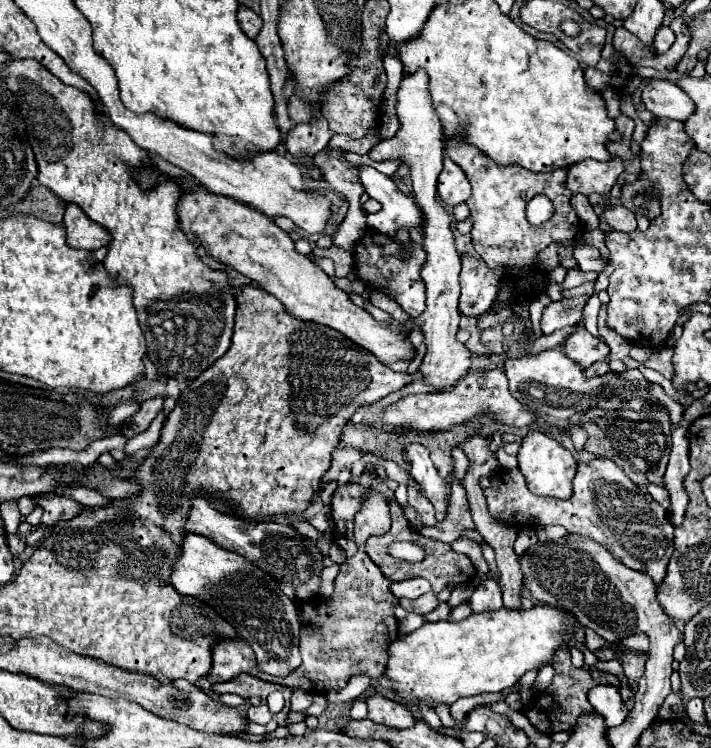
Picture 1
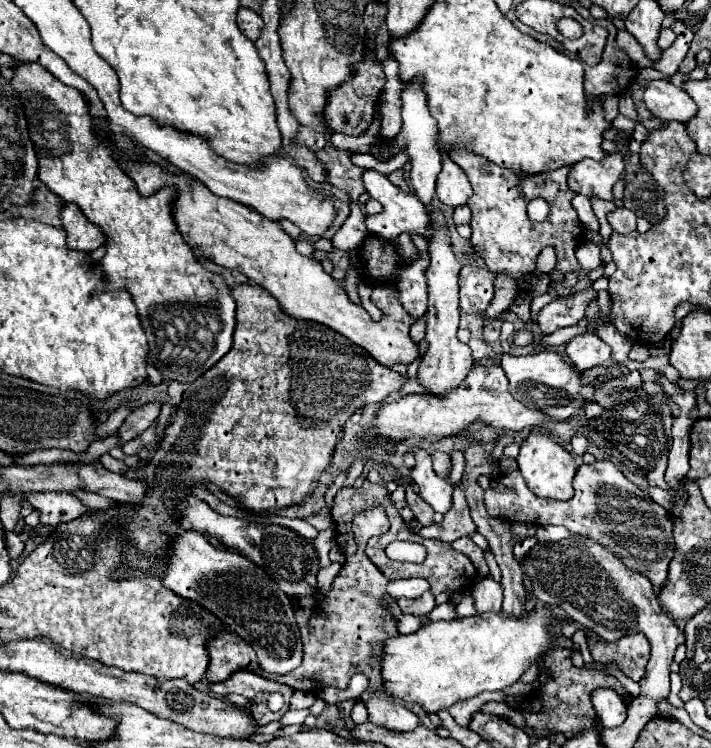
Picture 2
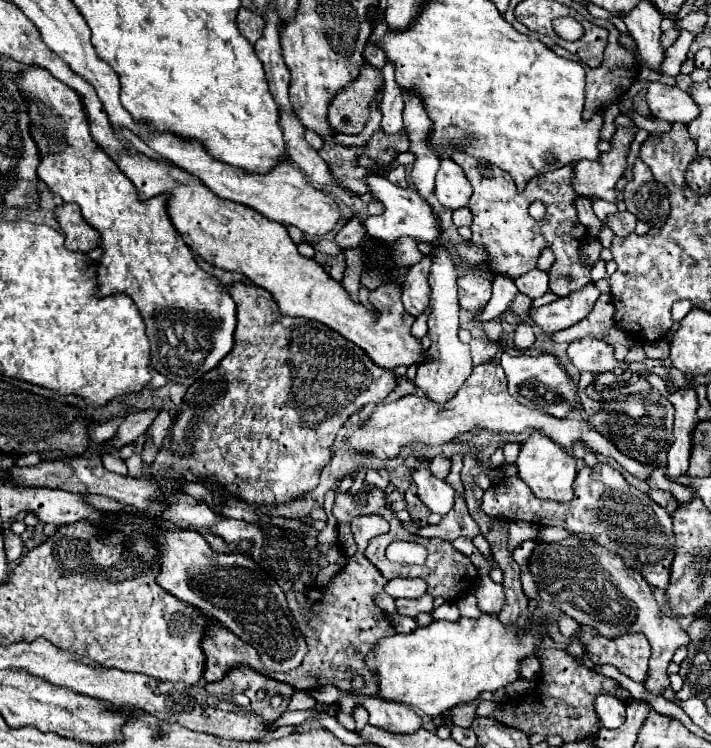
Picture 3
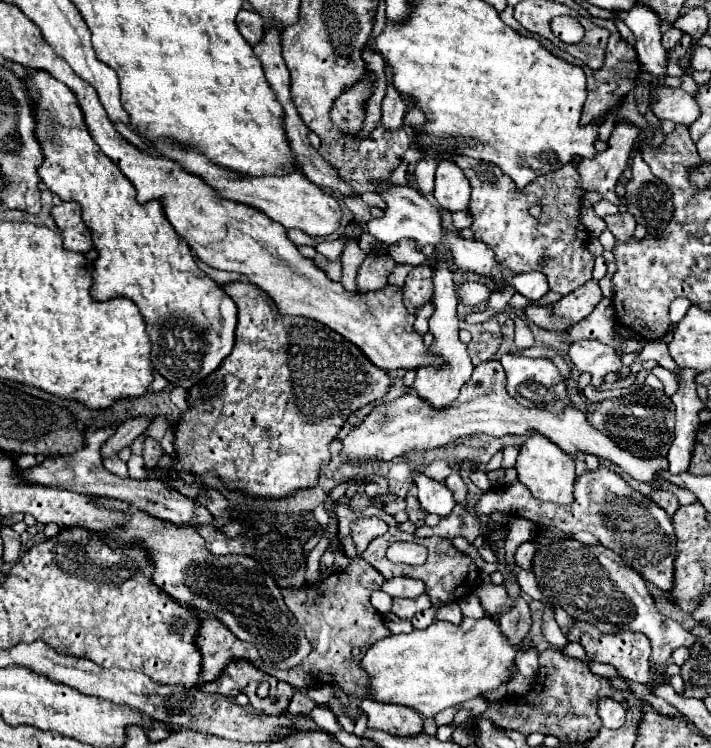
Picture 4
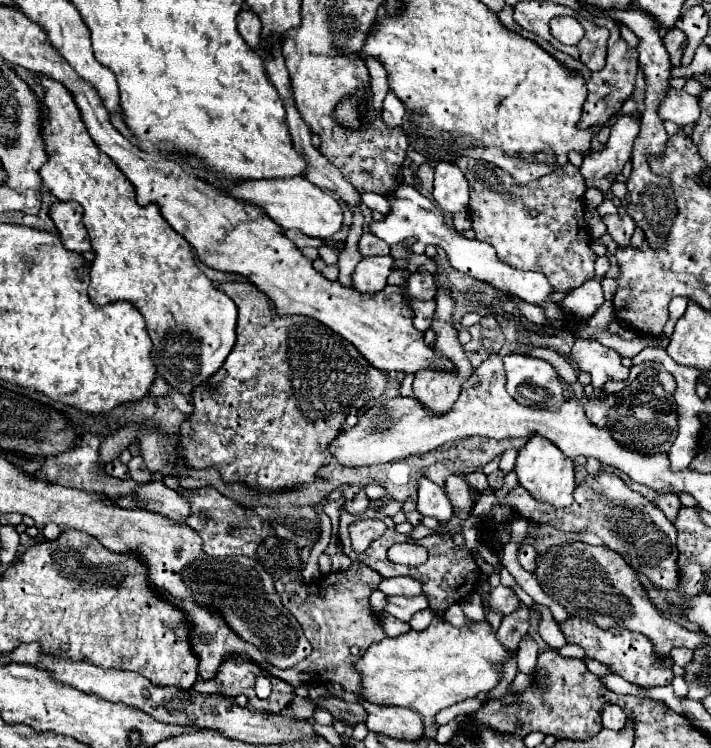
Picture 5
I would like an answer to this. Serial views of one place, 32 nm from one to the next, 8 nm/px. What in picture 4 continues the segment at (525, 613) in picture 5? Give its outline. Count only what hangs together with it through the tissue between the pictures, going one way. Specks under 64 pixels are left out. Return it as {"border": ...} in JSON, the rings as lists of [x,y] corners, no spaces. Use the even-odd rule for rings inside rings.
{"border":[[[510,574],[510,582],[506,582],[504,586],[508,588],[508,594],[514,598],[516,604],[514,604],[514,608],[510,612],[500,614],[500,632],[504,634],[504,638],[512,646],[516,646],[528,636],[528,630],[530,630],[530,608],[518,594],[520,586],[518,586],[514,574]]]}

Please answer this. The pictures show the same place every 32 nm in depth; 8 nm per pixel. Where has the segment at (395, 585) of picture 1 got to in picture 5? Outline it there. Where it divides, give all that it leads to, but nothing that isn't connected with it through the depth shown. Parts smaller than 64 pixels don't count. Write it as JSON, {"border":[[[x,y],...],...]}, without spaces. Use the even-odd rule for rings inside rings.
{"border":[[[396,576],[380,580],[378,590],[388,596],[418,596],[422,594],[422,584],[418,580],[412,580],[410,576]]]}

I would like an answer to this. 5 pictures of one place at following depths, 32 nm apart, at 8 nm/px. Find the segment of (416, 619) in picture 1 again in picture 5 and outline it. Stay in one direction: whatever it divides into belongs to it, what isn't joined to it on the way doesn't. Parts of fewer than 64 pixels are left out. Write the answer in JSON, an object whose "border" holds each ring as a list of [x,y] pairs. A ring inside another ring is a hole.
{"border":[[[386,612],[379,618],[379,623],[387,637],[396,637],[411,630],[409,623],[402,622]]]}

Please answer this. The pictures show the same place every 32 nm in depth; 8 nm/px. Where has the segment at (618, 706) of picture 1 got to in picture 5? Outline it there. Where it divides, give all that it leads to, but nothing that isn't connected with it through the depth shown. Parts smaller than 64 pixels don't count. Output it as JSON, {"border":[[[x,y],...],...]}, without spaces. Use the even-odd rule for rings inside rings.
{"border":[[[606,704],[604,710],[602,710],[602,722],[604,722],[604,728],[622,730],[626,726],[626,718],[624,718],[622,708],[616,708],[616,706]]]}

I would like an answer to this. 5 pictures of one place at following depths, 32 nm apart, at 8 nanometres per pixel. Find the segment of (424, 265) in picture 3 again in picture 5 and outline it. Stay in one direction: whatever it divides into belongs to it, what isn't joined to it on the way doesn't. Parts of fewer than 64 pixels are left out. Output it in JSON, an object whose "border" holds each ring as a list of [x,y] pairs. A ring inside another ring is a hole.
{"border":[[[417,270],[416,274],[410,274],[408,294],[410,294],[410,298],[418,298],[418,300],[433,299],[436,294],[434,277],[428,271]]]}

